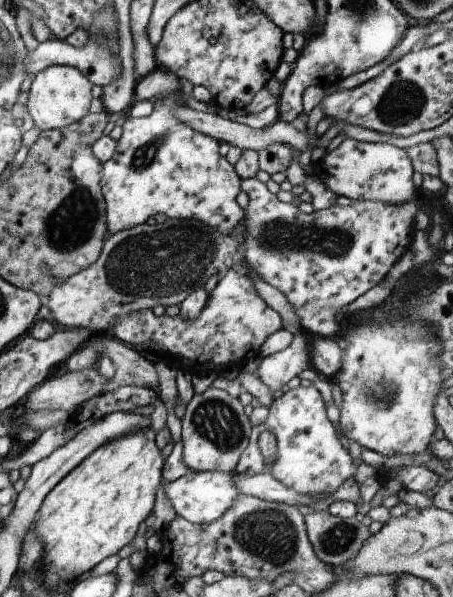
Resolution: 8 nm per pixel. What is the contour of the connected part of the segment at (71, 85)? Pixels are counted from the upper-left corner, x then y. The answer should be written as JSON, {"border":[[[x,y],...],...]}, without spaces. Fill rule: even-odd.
{"border":[[[52,65],[41,70],[28,91],[27,110],[34,120],[34,128],[41,132],[62,129],[78,122],[89,113],[92,88],[90,79],[77,68],[68,65]]]}

